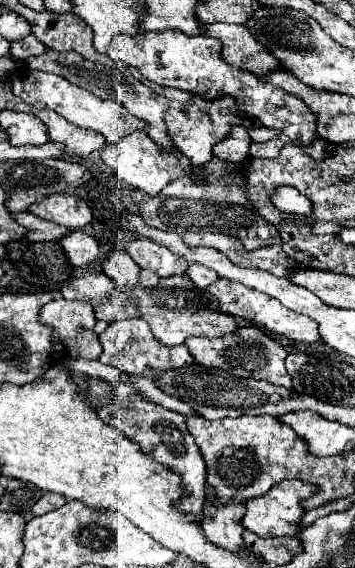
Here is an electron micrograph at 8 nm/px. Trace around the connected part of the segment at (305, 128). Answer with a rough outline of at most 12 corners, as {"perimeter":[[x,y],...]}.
{"perimeter":[[181,30],[117,36],[115,62],[203,100],[229,94],[261,124],[315,138],[301,98],[235,70]]}

